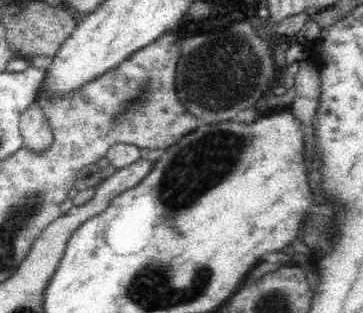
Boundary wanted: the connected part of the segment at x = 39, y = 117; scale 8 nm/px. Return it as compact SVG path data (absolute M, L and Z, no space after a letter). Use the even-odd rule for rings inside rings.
M32 103L21 114L20 128L24 148L29 152L44 153L52 144L52 129L43 109Z

